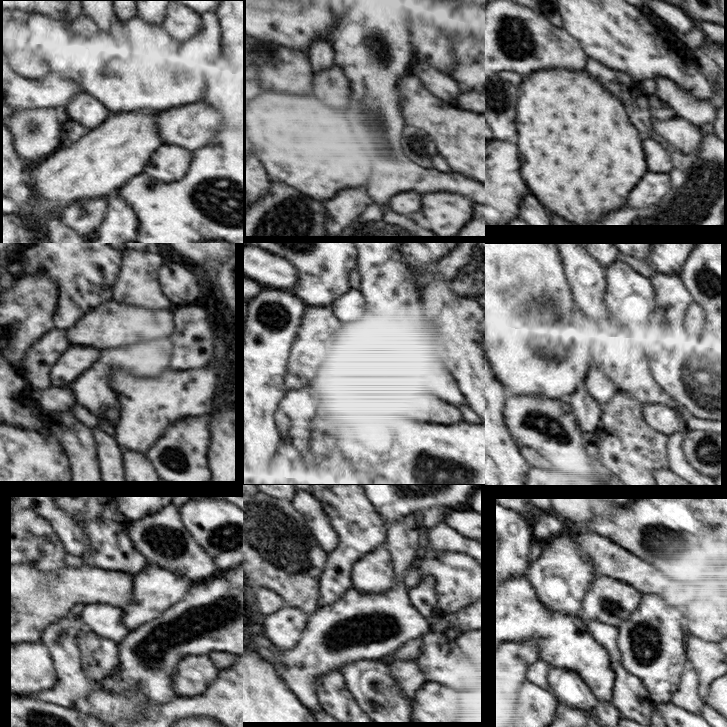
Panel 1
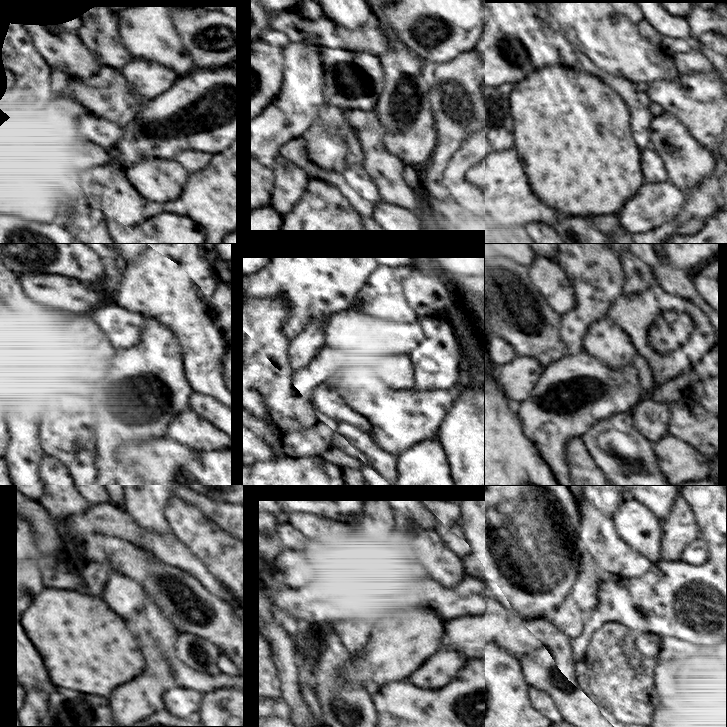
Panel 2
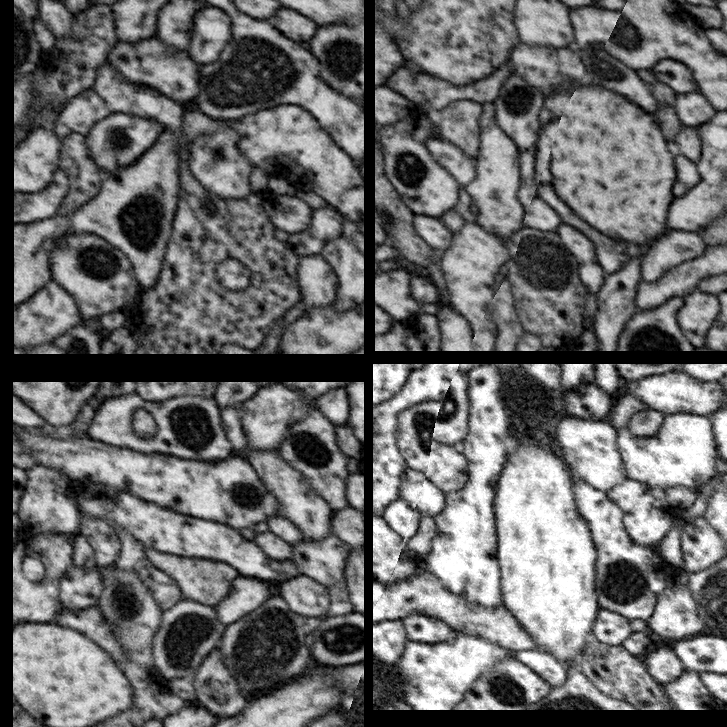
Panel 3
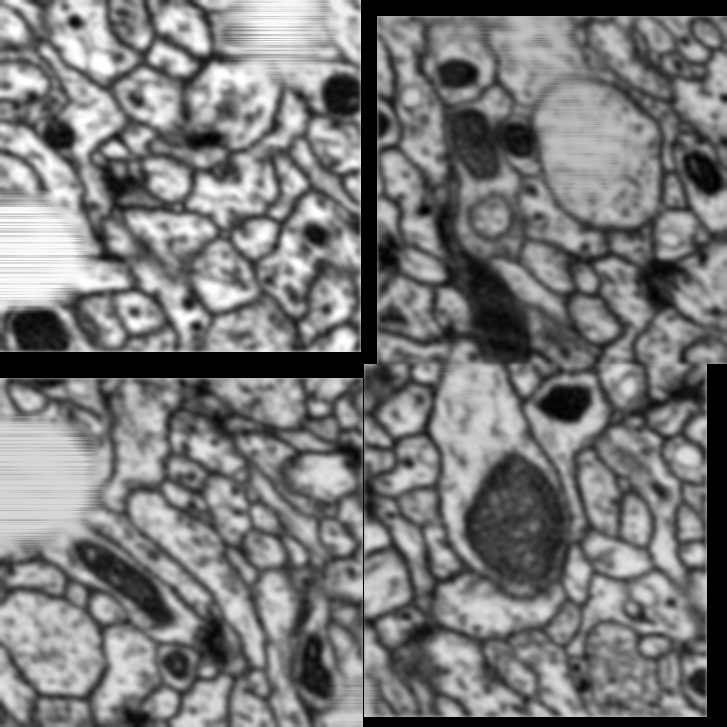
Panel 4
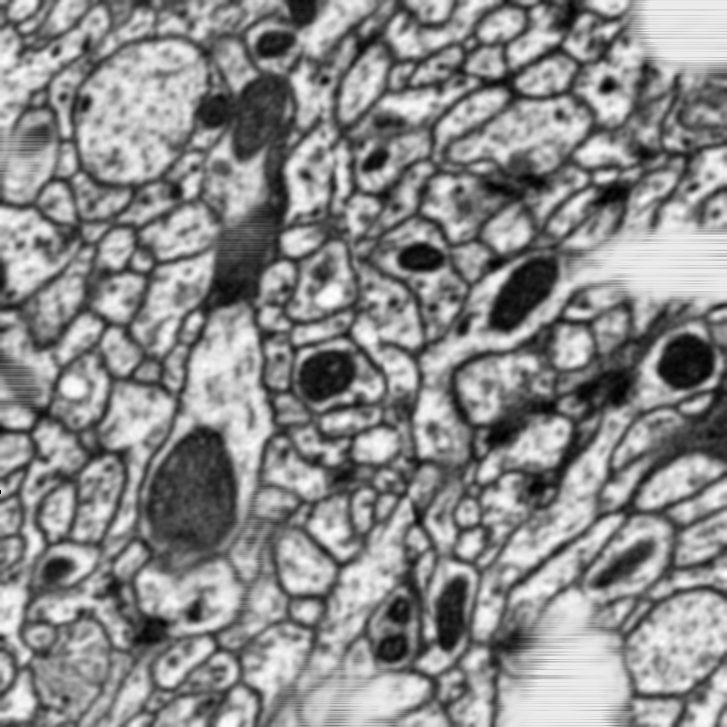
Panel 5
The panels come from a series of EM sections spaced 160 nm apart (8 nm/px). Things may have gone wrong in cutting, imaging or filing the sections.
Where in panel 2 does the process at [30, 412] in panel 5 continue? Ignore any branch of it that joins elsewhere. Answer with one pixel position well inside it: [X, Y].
[650, 418]

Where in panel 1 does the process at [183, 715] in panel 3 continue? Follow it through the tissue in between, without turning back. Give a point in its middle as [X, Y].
[445, 213]

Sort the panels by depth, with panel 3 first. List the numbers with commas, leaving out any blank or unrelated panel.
3, 1, 2, 4, 5

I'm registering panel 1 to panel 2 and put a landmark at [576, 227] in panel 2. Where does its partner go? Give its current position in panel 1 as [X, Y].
[578, 217]

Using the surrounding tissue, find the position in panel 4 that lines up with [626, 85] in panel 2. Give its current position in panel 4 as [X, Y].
[651, 110]

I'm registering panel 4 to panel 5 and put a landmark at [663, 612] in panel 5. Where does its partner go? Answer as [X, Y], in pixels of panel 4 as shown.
[66, 611]

